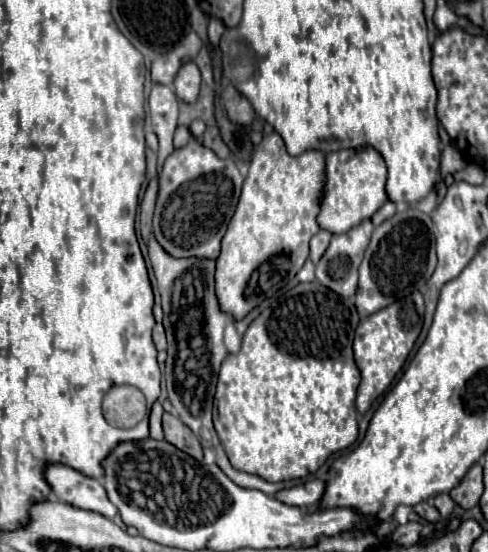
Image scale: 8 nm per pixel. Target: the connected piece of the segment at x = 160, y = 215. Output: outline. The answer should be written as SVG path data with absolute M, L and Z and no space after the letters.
M191 138L165 160L159 176L159 196L153 216L153 234L157 242L175 258L197 256L215 260L221 250L221 238L235 212L241 184L243 176L233 158L223 160Z

